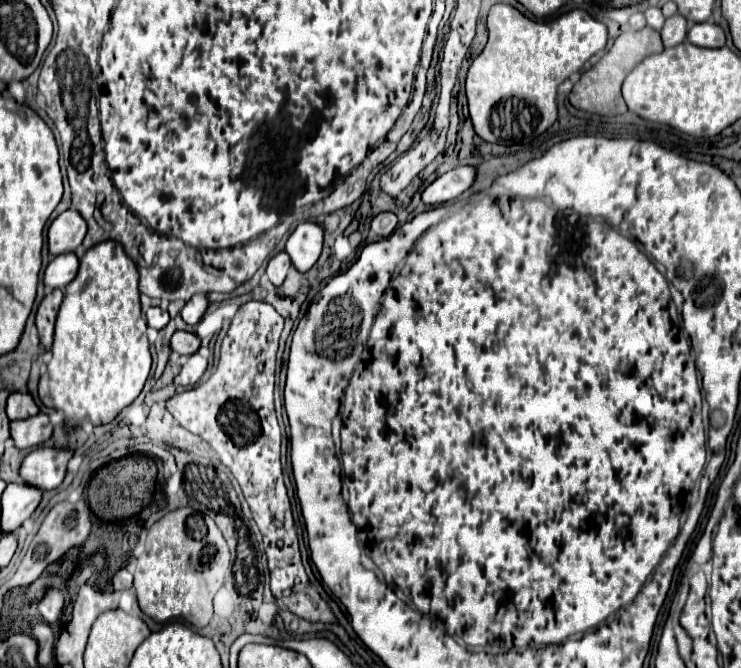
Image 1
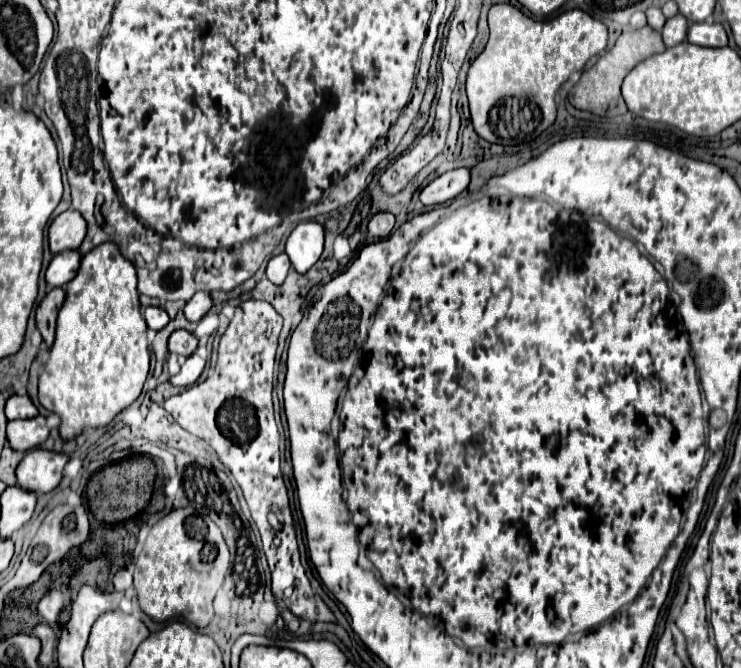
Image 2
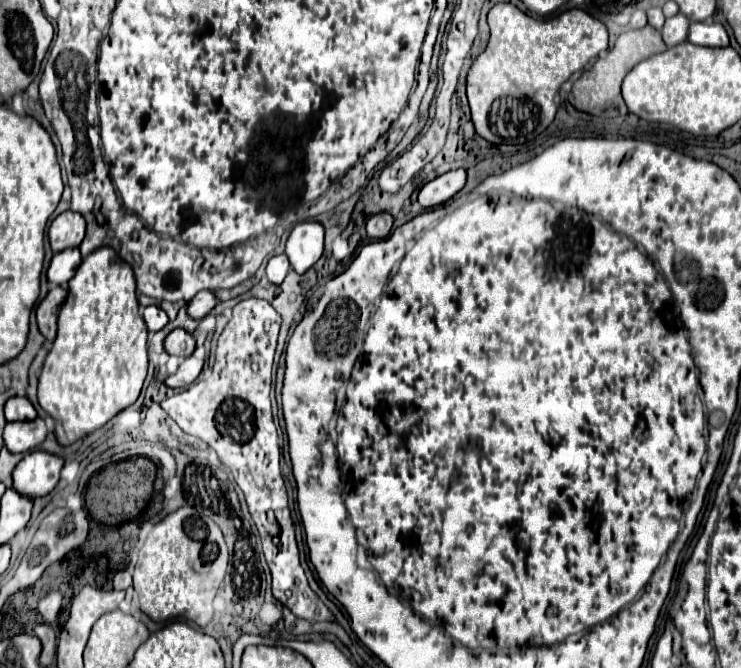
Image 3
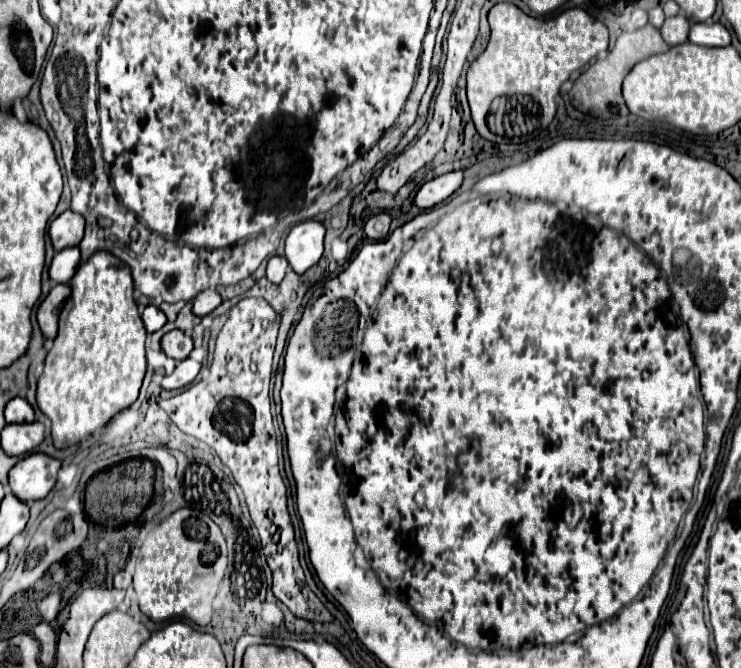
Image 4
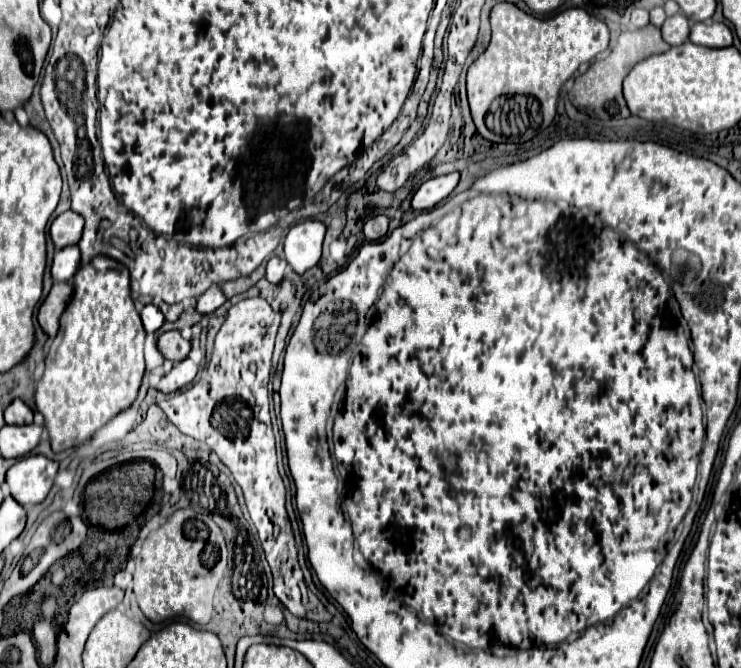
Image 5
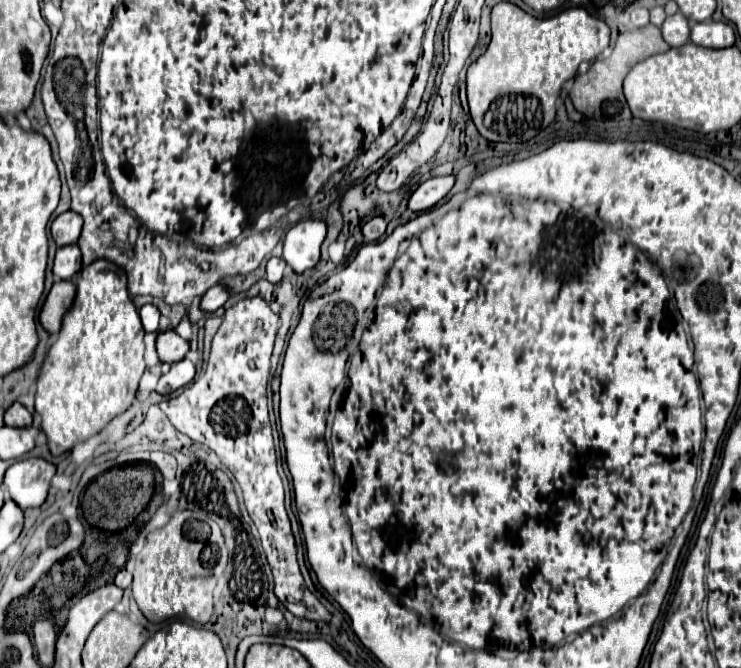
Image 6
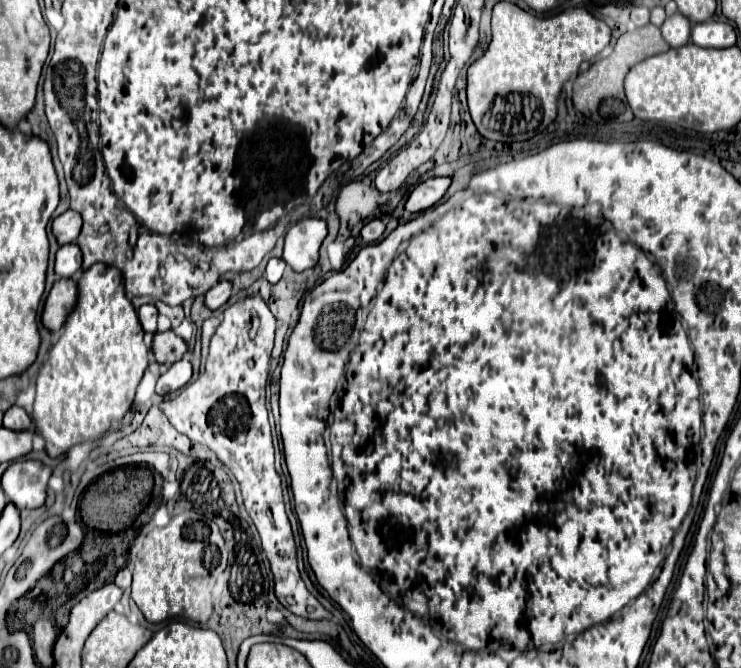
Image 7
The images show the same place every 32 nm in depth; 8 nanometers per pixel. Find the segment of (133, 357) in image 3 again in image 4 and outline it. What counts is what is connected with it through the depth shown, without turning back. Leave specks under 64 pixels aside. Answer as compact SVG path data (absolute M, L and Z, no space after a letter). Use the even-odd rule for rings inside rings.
M96 252L70 280L72 294L60 314L54 348L46 356L44 374L38 380L36 402L50 418L54 448L62 450L84 442L120 410L128 408L140 392L146 358L146 328L134 302L132 274L108 252Z

